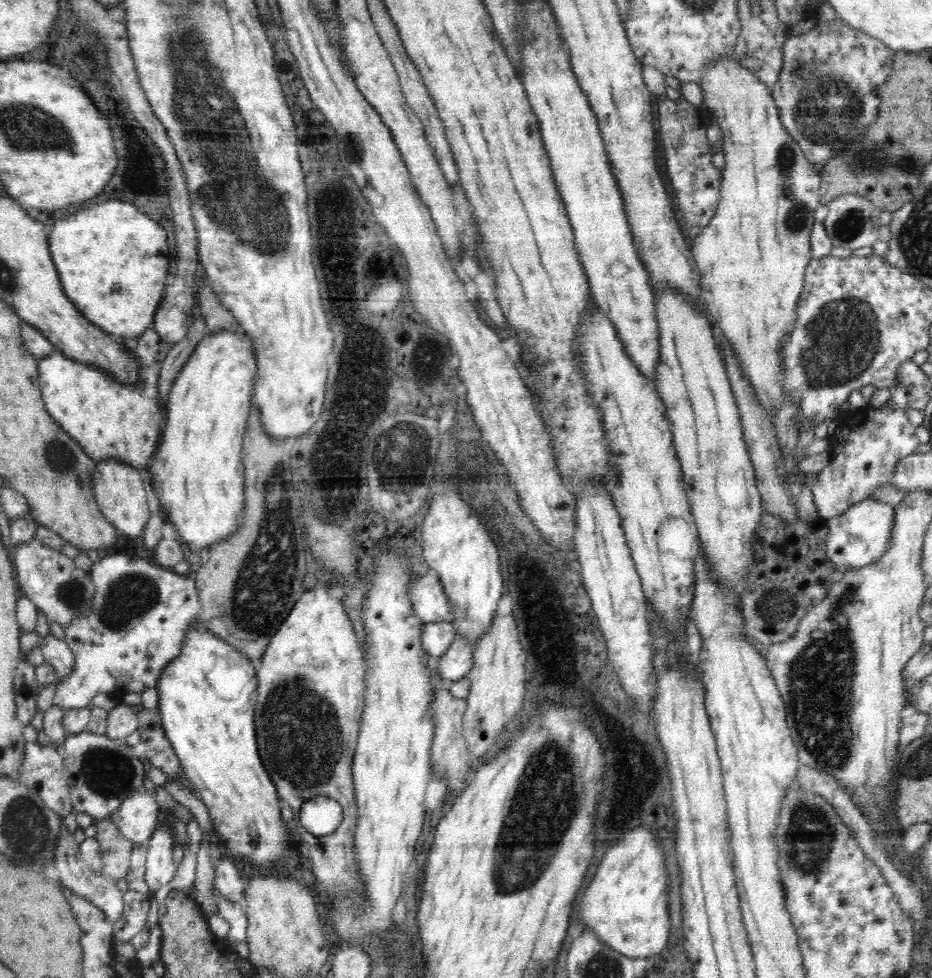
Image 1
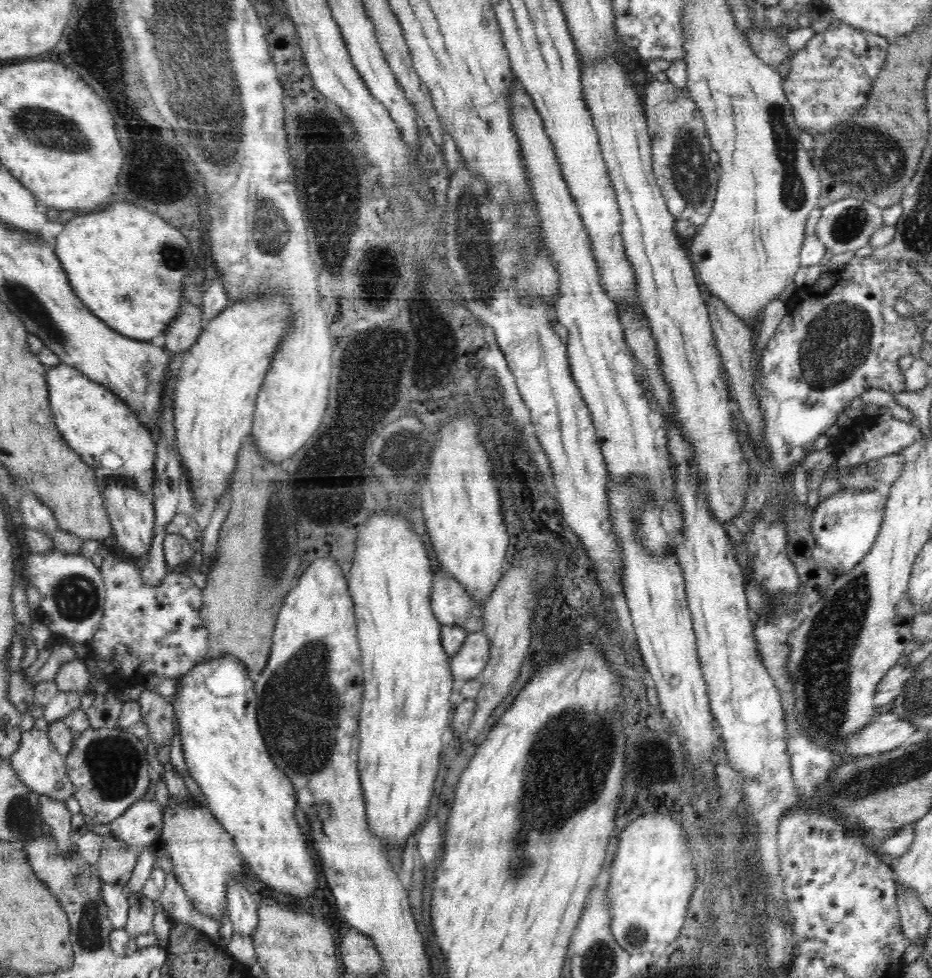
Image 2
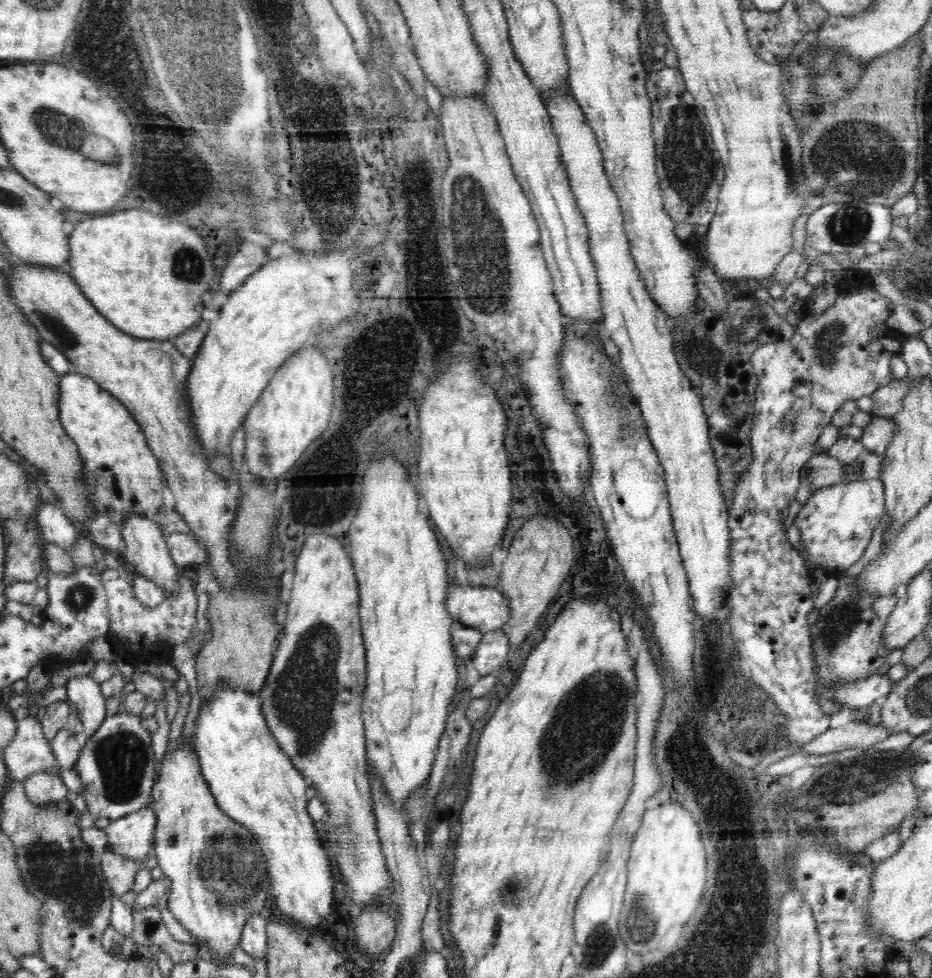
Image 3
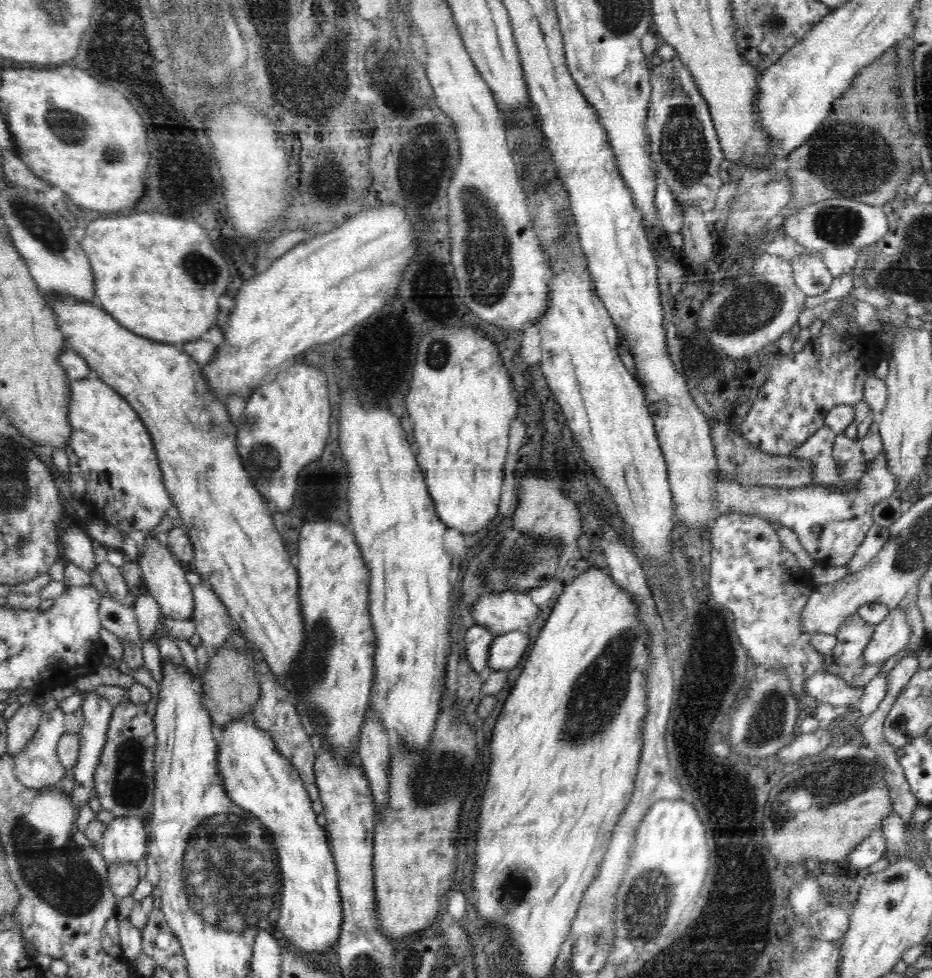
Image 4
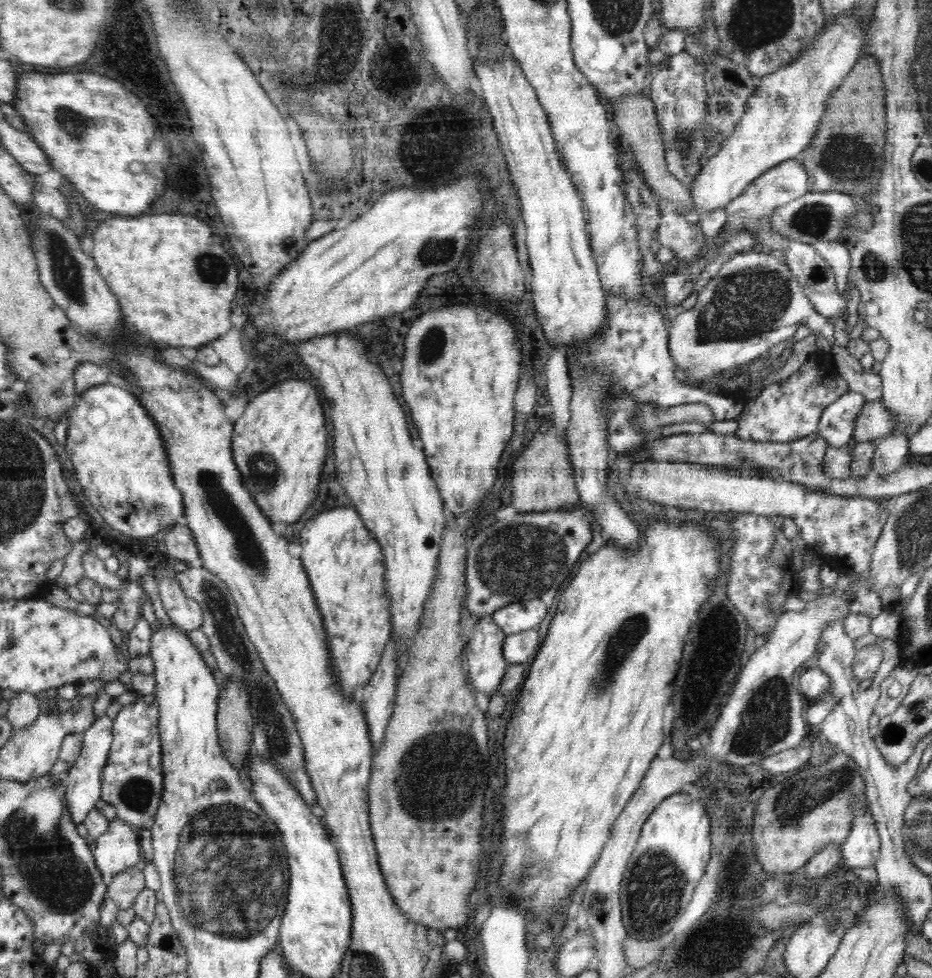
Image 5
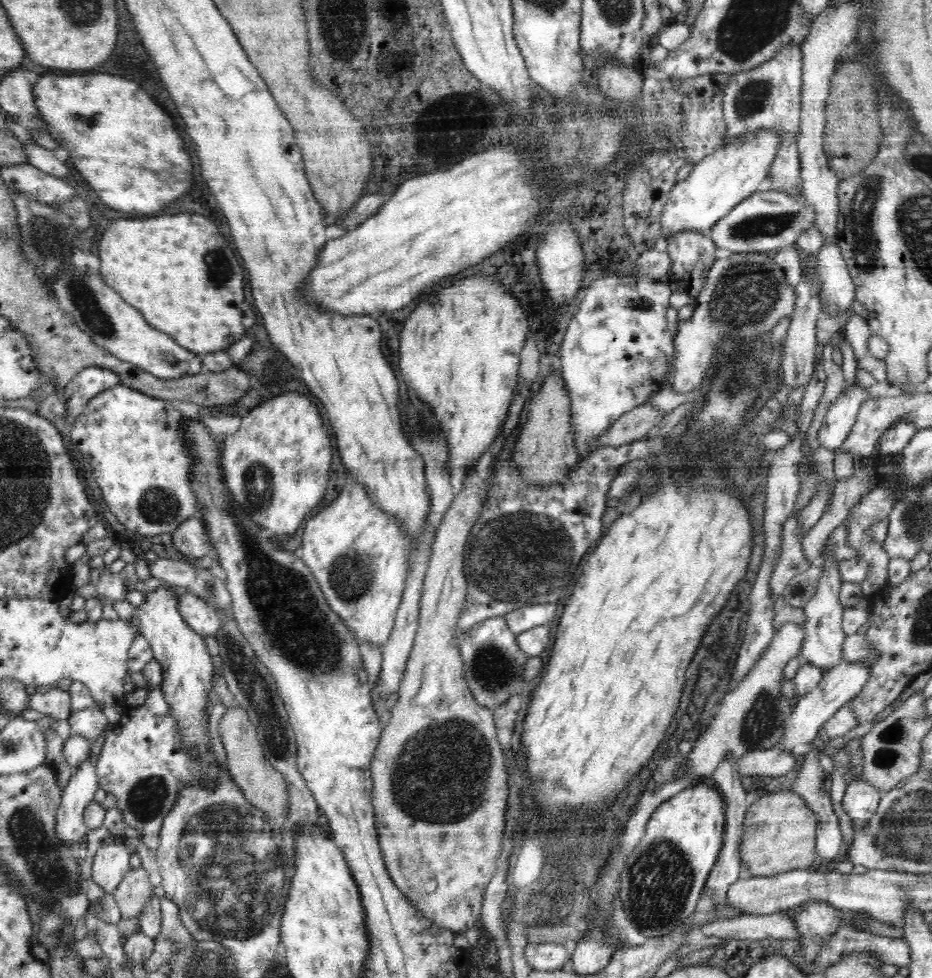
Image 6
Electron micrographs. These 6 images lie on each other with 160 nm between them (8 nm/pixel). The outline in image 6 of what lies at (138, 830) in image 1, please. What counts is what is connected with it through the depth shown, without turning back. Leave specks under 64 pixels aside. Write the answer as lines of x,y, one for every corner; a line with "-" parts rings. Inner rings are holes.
111,835
108,838
93,857
91,879
106,893
112,893
131,869
132,848
122,836

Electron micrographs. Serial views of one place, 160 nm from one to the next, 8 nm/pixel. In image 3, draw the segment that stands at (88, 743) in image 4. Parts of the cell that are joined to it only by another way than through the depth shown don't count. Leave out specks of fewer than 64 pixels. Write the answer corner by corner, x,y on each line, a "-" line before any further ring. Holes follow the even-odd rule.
80,675
71,677
65,687
67,699
77,706
77,712
84,723
86,740
88,740
106,718
106,703
101,686
89,675

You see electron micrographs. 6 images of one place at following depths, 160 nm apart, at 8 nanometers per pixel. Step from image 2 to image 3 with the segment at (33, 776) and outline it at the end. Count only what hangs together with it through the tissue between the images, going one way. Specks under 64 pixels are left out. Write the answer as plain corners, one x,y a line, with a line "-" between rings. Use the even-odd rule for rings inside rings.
26,716
26,718
22,718
22,720
17,720
16,736
14,736
14,740
10,742
10,746
3,751
2,758
11,776
14,777
16,781
20,781
20,783
32,777
32,774
38,774
38,772
44,772
44,770
51,770
53,774
57,774
58,777
64,781
64,786
69,791
80,793
84,790
80,777
73,769
60,768
58,759
56,759
56,755
53,753
51,742
44,737
41,721
35,719
35,717

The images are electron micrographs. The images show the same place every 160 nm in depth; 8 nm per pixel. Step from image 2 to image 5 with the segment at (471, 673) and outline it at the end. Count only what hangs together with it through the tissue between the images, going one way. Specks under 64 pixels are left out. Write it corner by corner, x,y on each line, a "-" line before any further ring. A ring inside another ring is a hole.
538,627
516,634
507,635
504,639
502,655
508,665
531,661
541,645
538,642

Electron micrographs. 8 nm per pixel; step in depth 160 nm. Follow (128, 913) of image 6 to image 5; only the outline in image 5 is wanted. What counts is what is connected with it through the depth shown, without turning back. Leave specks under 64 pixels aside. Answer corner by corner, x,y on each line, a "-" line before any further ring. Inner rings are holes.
130,867
116,873
108,883
107,898
112,899
122,910
134,904
136,895
144,888
144,873
137,867

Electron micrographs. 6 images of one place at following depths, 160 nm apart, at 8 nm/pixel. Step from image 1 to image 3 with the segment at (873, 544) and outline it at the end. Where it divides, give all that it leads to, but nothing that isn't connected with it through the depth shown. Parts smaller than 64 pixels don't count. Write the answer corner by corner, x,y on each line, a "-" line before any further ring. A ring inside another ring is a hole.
880,478
863,482
845,480
818,489
802,505
793,525
800,529
807,553
827,575
839,578
867,553
872,534
885,514
884,485

